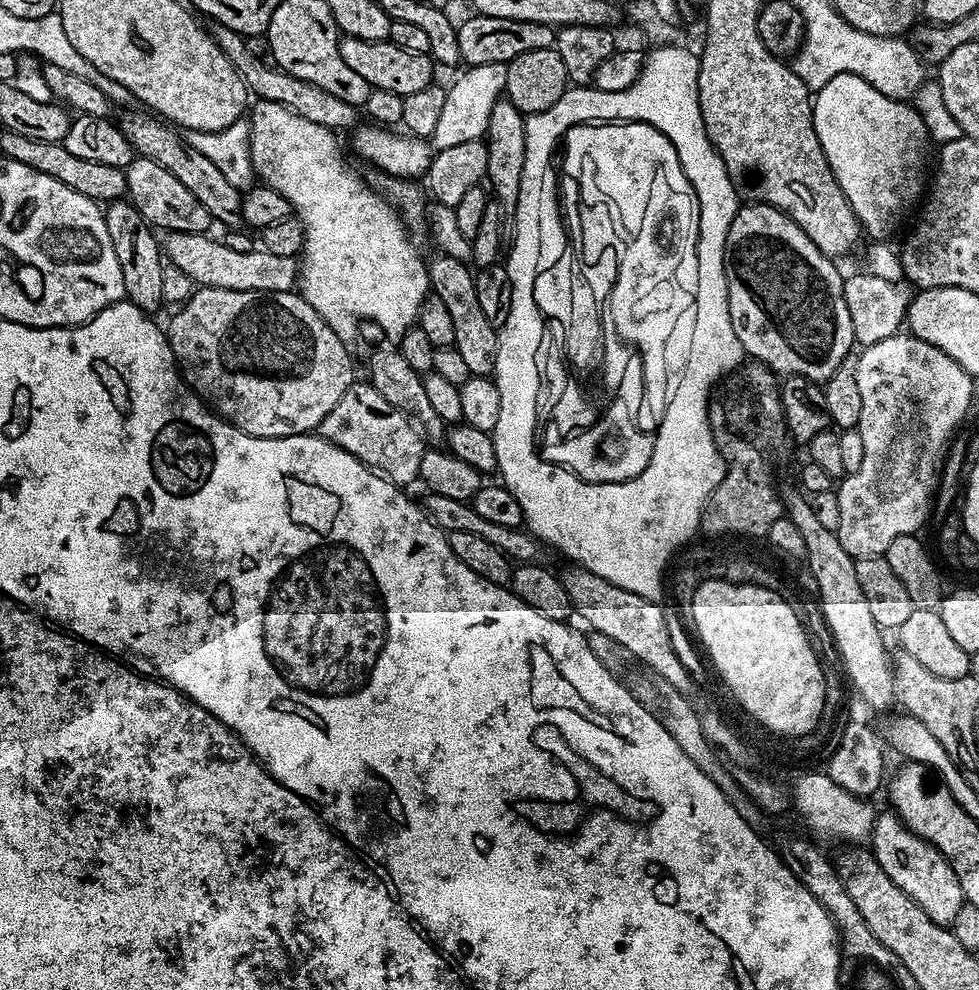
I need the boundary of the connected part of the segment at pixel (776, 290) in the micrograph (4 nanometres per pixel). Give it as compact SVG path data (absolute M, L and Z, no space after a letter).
M748 202L743 206L737 207L734 214L734 222L730 222L730 230L726 234L724 273L728 283L730 322L734 326L734 334L738 334L738 342L742 342L745 353L751 359L760 360L767 368L772 369L773 372L781 377L801 376L807 380L815 380L817 382L826 382L831 378L834 370L838 370L842 358L846 358L854 348L854 326L850 326L850 310L846 310L846 298L844 297L845 277L843 275L840 276L839 270L836 269L836 264L837 261L833 257L822 254L822 250L818 250L818 246L814 246L814 242L810 242L806 230L802 230L802 226L798 226L798 222L791 220L782 210L778 210L769 204L757 204L755 202Z

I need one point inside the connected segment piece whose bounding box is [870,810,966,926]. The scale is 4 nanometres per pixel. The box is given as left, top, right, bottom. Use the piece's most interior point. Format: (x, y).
(918, 869)

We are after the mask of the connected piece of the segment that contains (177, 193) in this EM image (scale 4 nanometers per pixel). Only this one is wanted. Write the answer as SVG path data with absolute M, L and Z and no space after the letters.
M136 156L124 169L126 174L127 199L142 214L145 222L152 225L153 229L170 232L202 232L207 233L208 227L213 227L214 221L210 210L194 198L194 193L183 184L179 178L174 178L166 166L158 166L145 156Z

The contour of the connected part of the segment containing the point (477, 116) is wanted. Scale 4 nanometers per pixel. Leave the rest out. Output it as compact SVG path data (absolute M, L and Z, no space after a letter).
M483 64L482 66L468 66L463 70L464 73L457 78L453 84L447 85L448 93L446 94L446 103L442 105L442 114L438 117L438 126L434 129L434 134L430 137L430 143L427 139L414 136L411 134L403 134L399 136L399 131L389 130L384 126L373 126L371 123L364 122L359 125L351 133L352 148L364 160L369 160L373 165L373 169L385 172L391 176L406 176L409 178L420 178L425 175L430 166L434 155L434 149L439 150L446 146L458 146L462 142L470 142L471 140L479 140L487 133L488 123L490 122L490 110L494 110L494 106L505 95L504 87L506 86L506 64Z

